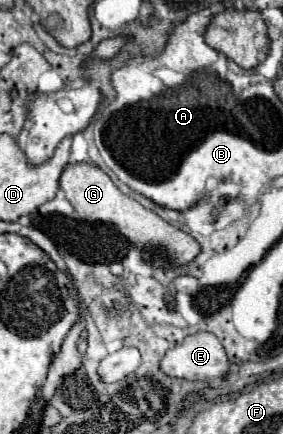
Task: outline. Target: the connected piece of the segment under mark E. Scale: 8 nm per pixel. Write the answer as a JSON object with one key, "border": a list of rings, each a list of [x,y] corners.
{"border":[[[206,331],[188,335],[180,345],[168,349],[160,361],[160,369],[168,377],[188,381],[220,379],[228,373],[230,361],[222,343]]]}

